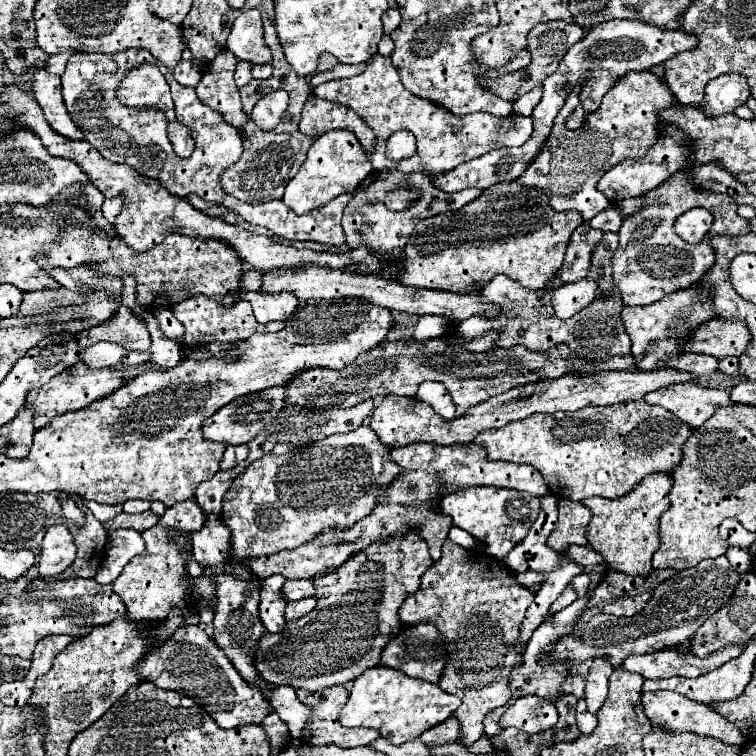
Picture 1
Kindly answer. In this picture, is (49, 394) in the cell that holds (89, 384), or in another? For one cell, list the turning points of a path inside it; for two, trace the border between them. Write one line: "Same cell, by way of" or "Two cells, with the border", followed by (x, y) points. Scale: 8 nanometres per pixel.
Same cell, by way of (88, 383)

